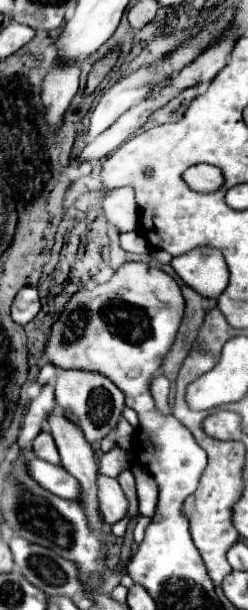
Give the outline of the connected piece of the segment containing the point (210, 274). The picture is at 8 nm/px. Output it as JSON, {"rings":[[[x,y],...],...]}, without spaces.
{"rings":[[[209,245],[195,247],[179,257],[173,257],[171,267],[189,287],[211,299],[215,299],[229,281],[227,263],[221,251]]]}

